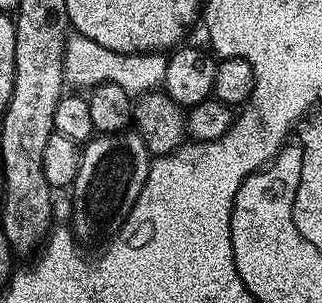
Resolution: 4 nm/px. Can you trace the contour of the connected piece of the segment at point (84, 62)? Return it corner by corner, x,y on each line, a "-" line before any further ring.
74,32
66,39
66,51
64,52
64,72
66,82
71,87
93,88
100,84
117,84
124,88
131,96
141,96
157,91
164,80
167,55
157,54
125,54
124,52
112,52
104,48
104,44
96,44
96,40
88,40
88,36

